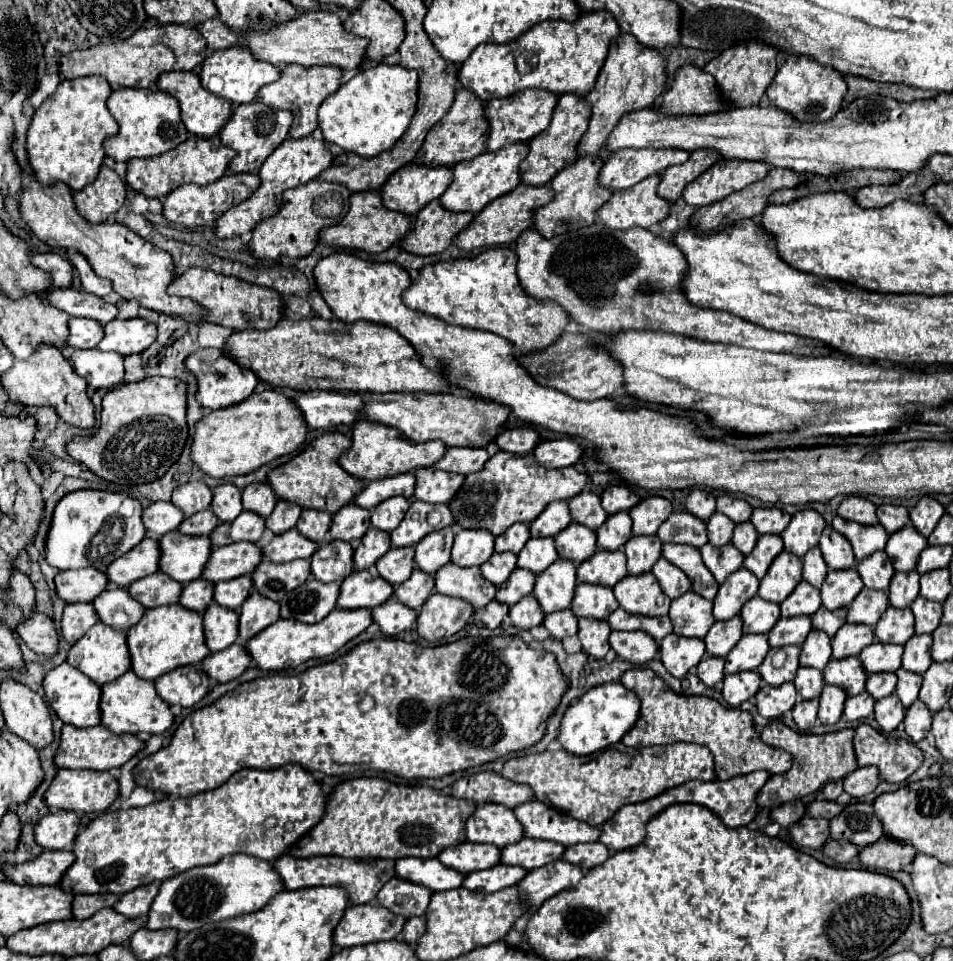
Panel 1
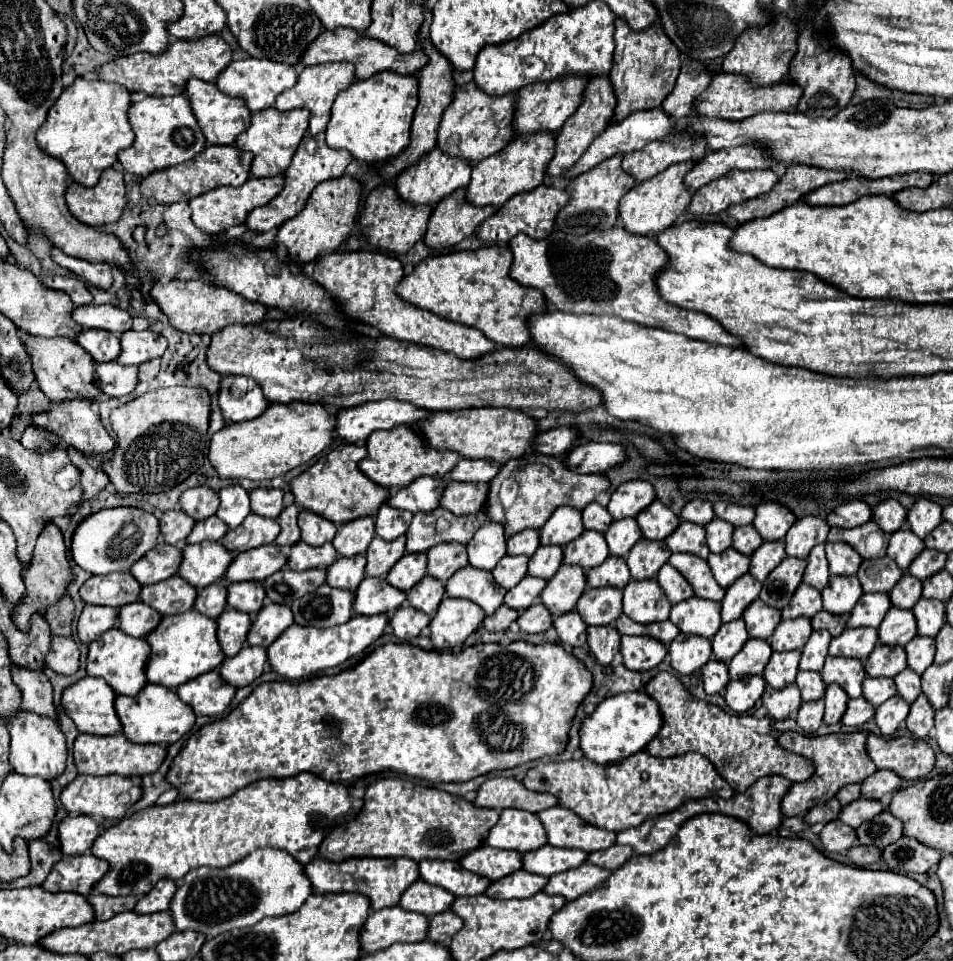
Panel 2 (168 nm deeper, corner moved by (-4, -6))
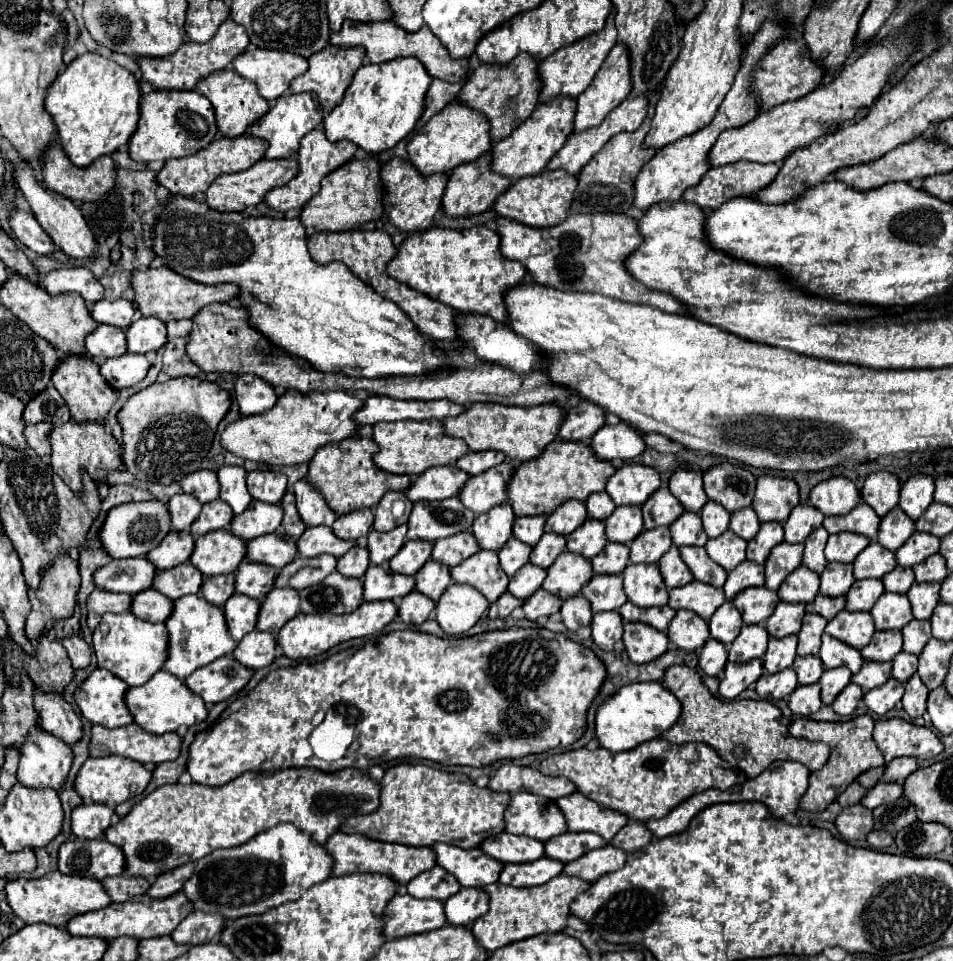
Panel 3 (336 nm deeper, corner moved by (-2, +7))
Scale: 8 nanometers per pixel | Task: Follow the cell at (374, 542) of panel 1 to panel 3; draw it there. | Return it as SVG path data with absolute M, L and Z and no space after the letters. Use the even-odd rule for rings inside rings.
M406 524L394 528L390 532L376 532L376 530L372 530L368 534L368 550L370 550L372 564L386 566L390 562L390 558L394 558L396 552L404 546L406 530L408 530Z

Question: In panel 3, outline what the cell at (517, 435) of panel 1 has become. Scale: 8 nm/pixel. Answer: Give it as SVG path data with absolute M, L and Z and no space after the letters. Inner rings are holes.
M580 402L580 406L572 408L566 420L560 426L558 436L562 440L590 440L592 432L604 426L606 416L604 410L592 402Z

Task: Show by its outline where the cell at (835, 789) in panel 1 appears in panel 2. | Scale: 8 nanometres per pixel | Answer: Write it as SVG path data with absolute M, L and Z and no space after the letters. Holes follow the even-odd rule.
M846 785L846 787L842 787L842 789L838 791L838 795L836 795L836 799L838 799L842 805L846 805L846 803L858 799L858 797L860 797L860 785Z

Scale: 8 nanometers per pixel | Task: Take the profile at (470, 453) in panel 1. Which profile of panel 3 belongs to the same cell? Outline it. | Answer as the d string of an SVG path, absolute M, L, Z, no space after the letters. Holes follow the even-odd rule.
M488 450L488 452L468 452L466 456L462 456L456 466L458 468L464 468L464 472L468 472L470 476L476 476L476 474L482 474L498 464L502 464L506 460L506 456L502 452L494 452L494 450Z

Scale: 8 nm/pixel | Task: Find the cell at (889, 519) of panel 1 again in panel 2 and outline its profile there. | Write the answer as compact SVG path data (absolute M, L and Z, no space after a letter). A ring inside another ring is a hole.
M886 499L886 501L882 501L874 509L872 519L882 527L884 533L892 535L894 531L898 531L898 529L904 527L904 523L906 523L906 509L898 501Z

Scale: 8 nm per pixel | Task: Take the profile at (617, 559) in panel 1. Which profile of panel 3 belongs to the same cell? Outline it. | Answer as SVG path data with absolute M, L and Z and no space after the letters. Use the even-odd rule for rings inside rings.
M608 542L606 548L592 558L594 574L622 574L622 570L628 566L630 548L626 544Z

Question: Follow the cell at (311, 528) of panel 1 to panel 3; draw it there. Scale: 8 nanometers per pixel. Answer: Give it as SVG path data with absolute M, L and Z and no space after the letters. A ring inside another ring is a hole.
M298 480L294 484L294 494L298 500L298 512L306 526L320 526L320 522L336 520L336 514L330 510L320 490L316 490L308 480Z

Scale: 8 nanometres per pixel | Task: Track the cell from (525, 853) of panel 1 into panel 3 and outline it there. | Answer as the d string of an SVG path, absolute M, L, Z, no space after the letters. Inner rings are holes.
M566 832L544 842L544 846L546 846L548 858L554 858L560 862L572 862L590 850L604 848L606 840L592 832Z

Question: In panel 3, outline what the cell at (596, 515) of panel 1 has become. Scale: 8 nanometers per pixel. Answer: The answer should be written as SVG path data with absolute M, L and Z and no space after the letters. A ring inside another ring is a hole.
M596 492L596 494L592 494L588 500L586 500L586 508L588 508L588 516L590 518L596 518L596 520L606 520L612 512L614 512L614 508L616 508L616 504L612 502L612 498L606 494L606 492Z

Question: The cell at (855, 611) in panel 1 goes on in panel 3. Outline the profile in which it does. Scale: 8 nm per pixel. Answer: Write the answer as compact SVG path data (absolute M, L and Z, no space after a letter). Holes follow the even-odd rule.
M878 578L856 580L846 594L846 610L850 612L870 610L874 602L882 596L882 592L884 592L884 586L882 586L882 580Z

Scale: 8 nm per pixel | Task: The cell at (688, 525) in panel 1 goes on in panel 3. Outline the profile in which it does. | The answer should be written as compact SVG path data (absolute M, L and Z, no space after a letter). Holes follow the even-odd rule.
M684 512L672 526L672 542L676 546L704 546L708 542L708 536L702 528L700 514L696 512Z

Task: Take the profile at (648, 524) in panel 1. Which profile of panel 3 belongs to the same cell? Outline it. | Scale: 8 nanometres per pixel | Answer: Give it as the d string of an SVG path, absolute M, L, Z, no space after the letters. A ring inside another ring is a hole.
M662 486L656 490L642 506L644 510L644 528L656 528L656 526L668 526L672 524L682 512L682 504L672 496L672 492Z

